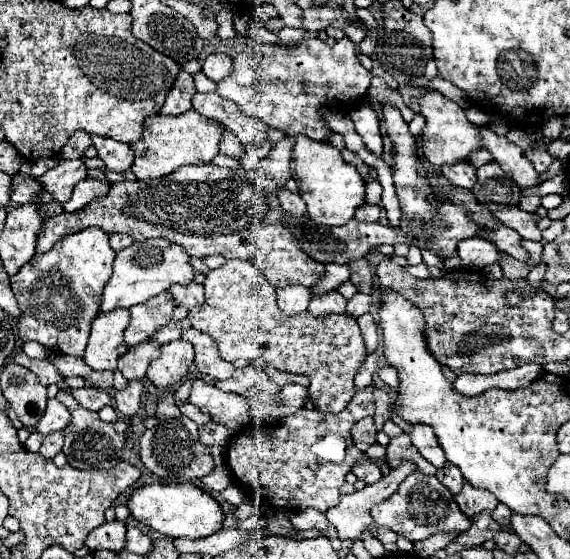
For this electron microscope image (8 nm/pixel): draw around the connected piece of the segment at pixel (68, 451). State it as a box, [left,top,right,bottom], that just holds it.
[56,391,126,469]

